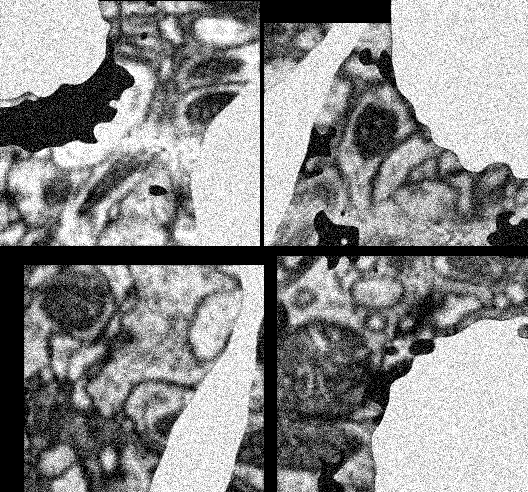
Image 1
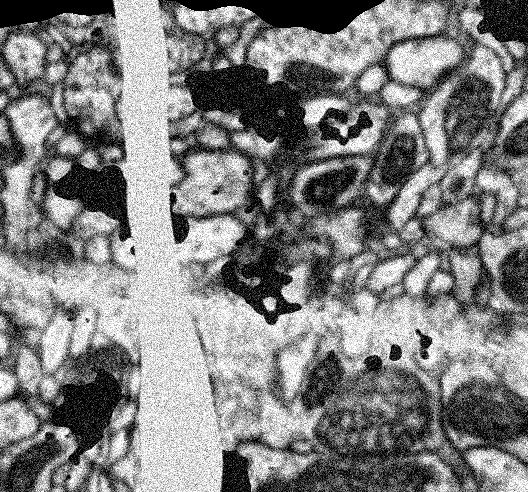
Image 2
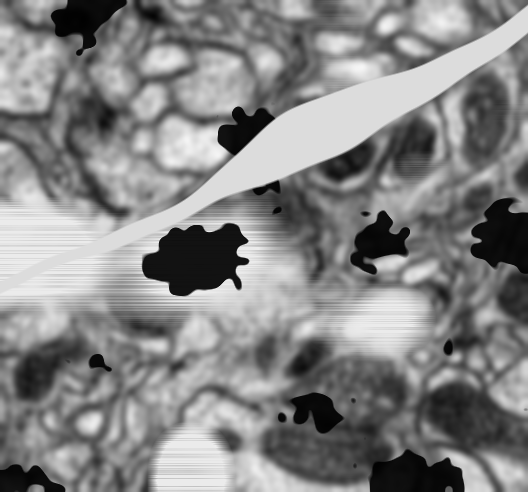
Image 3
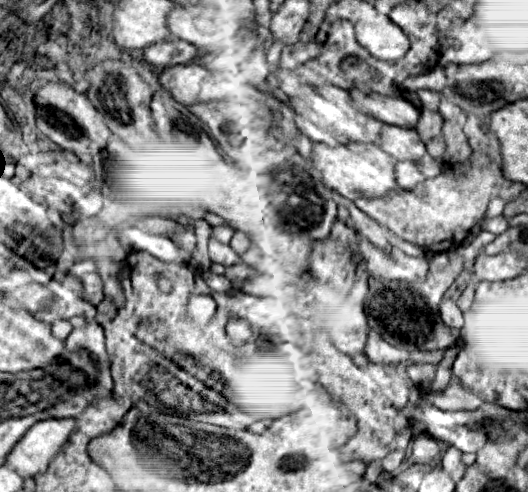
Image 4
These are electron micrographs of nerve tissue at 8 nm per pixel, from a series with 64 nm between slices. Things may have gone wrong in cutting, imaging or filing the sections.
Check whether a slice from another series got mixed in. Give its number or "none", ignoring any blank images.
none

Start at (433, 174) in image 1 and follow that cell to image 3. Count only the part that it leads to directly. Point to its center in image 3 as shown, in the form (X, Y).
(438, 207)

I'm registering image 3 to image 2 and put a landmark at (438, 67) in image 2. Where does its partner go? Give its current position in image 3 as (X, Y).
(444, 29)

